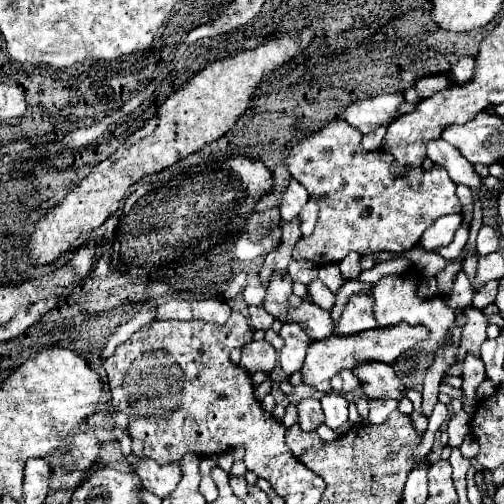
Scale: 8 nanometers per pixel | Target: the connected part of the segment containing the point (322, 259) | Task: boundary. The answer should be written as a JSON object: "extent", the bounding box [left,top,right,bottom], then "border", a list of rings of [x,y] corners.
{"extent":[285,120,461,266],"border":[[[335,120],[319,132],[305,136],[289,152],[285,162],[291,176],[303,184],[319,204],[319,218],[313,234],[299,240],[293,250],[293,260],[297,262],[307,260],[321,266],[341,262],[347,252],[403,252],[413,248],[437,218],[461,212],[455,184],[443,168],[409,168],[405,180],[393,178],[393,160],[379,150],[365,152],[361,148],[361,132],[343,120]]]}

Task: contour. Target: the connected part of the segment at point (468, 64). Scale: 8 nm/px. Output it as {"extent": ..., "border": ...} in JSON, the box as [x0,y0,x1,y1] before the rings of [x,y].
{"extent":[451,56,475,84],"border":[[[465,56],[461,58],[453,68],[451,68],[451,76],[453,80],[457,80],[457,84],[467,84],[473,80],[475,76],[475,58]]]}

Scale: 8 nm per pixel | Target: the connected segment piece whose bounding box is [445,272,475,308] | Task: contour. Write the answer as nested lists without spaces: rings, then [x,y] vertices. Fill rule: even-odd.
[[[463,272],[457,276],[453,290],[451,290],[449,294],[445,294],[445,298],[449,298],[449,306],[451,306],[451,308],[467,306],[467,304],[471,306],[471,304],[473,304],[473,296],[475,296],[473,286],[471,286],[471,282],[467,280],[467,276],[465,276]]]

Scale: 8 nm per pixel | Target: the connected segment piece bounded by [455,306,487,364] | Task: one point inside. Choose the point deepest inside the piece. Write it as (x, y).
(473, 331)

